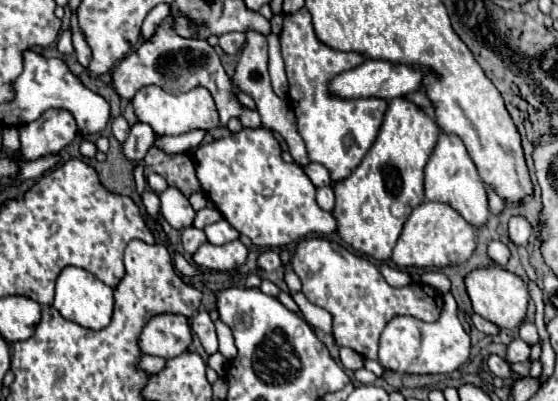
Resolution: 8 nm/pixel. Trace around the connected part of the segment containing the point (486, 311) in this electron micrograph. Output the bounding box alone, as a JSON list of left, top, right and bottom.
[465,266,529,328]

